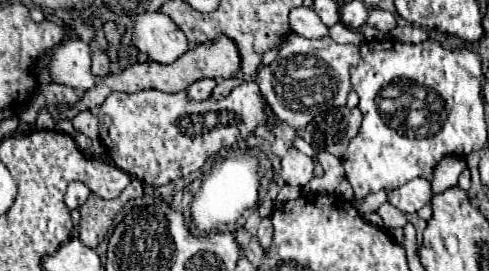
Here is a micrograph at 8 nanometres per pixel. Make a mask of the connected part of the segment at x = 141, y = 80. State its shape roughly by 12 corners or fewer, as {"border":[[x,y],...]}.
{"border":[[226,35],[176,63],[136,63],[108,75],[58,117],[96,109],[114,91],[184,91],[204,77],[228,79],[240,51]]}

